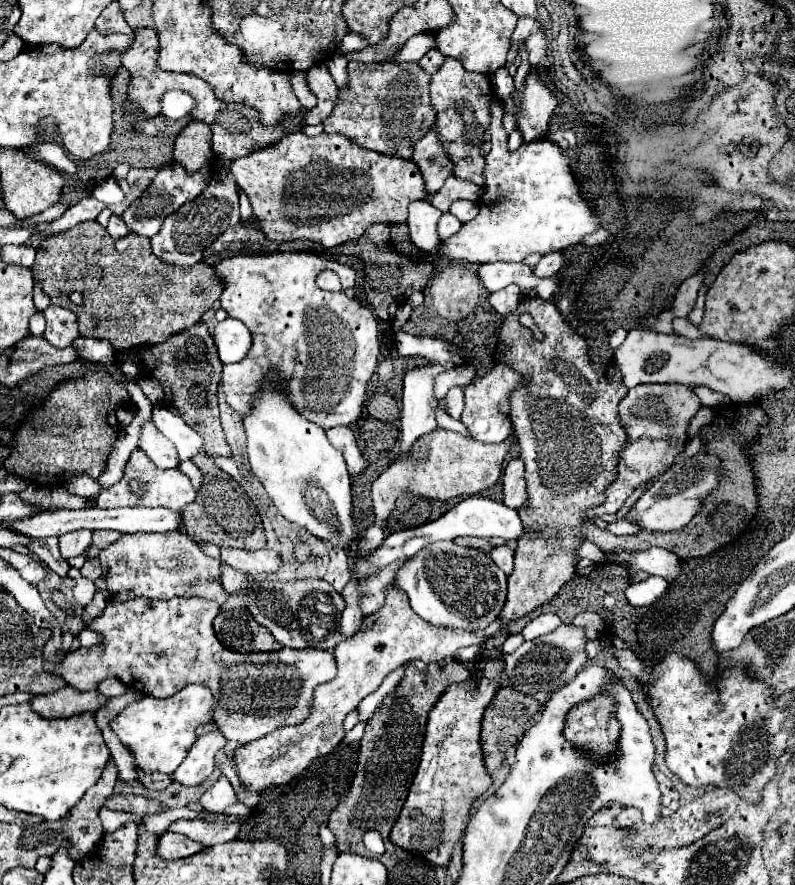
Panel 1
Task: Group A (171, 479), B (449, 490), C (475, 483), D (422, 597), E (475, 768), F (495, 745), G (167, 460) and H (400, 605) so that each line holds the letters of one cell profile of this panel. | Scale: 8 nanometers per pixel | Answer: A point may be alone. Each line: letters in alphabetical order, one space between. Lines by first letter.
A
B C
D
E
F
G
H

